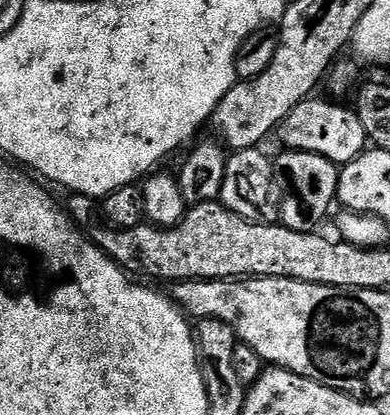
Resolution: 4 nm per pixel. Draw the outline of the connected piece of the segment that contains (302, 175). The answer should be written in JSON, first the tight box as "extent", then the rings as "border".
{"extent":[272,150,339,233],"border":[[[299,150],[282,152],[278,159],[273,159],[272,165],[274,190],[280,199],[281,225],[287,226],[292,232],[315,233],[319,229],[318,225],[325,220],[330,205],[335,205],[338,196],[339,167],[324,156]]]}

